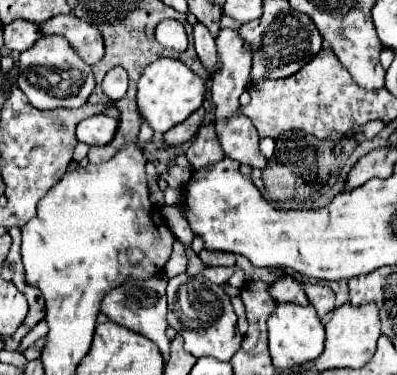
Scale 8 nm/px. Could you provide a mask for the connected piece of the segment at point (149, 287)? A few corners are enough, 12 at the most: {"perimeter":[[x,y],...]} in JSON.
{"perimeter":[[163,275],[125,281],[101,303],[169,357]]}

